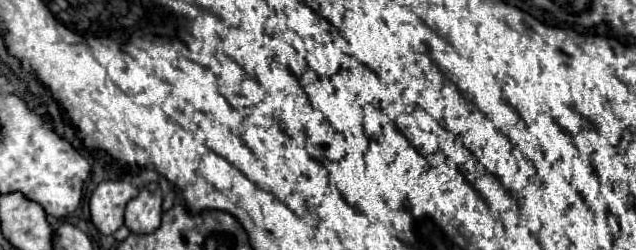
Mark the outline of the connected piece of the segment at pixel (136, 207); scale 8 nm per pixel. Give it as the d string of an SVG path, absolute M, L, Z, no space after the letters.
M147 183L139 195L127 203L125 225L133 233L153 233L161 221L161 187L159 183Z

